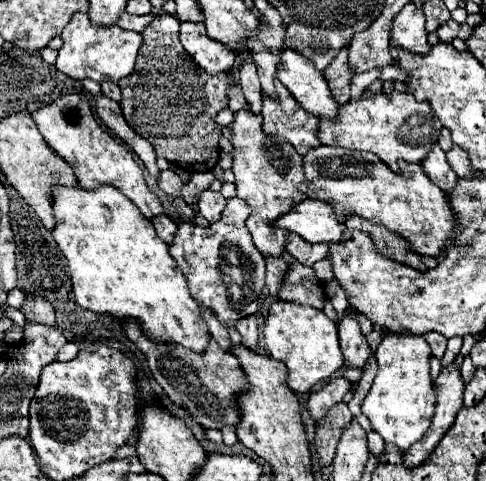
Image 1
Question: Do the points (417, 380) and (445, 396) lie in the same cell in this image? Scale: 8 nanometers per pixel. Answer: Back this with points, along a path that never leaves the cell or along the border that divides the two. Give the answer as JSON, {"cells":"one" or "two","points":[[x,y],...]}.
{"cells":"two","points":[[403,453],[407,453],[414,444],[417,444],[418,440],[421,440],[424,434],[428,432],[428,428],[430,428],[436,403],[433,381]]}

